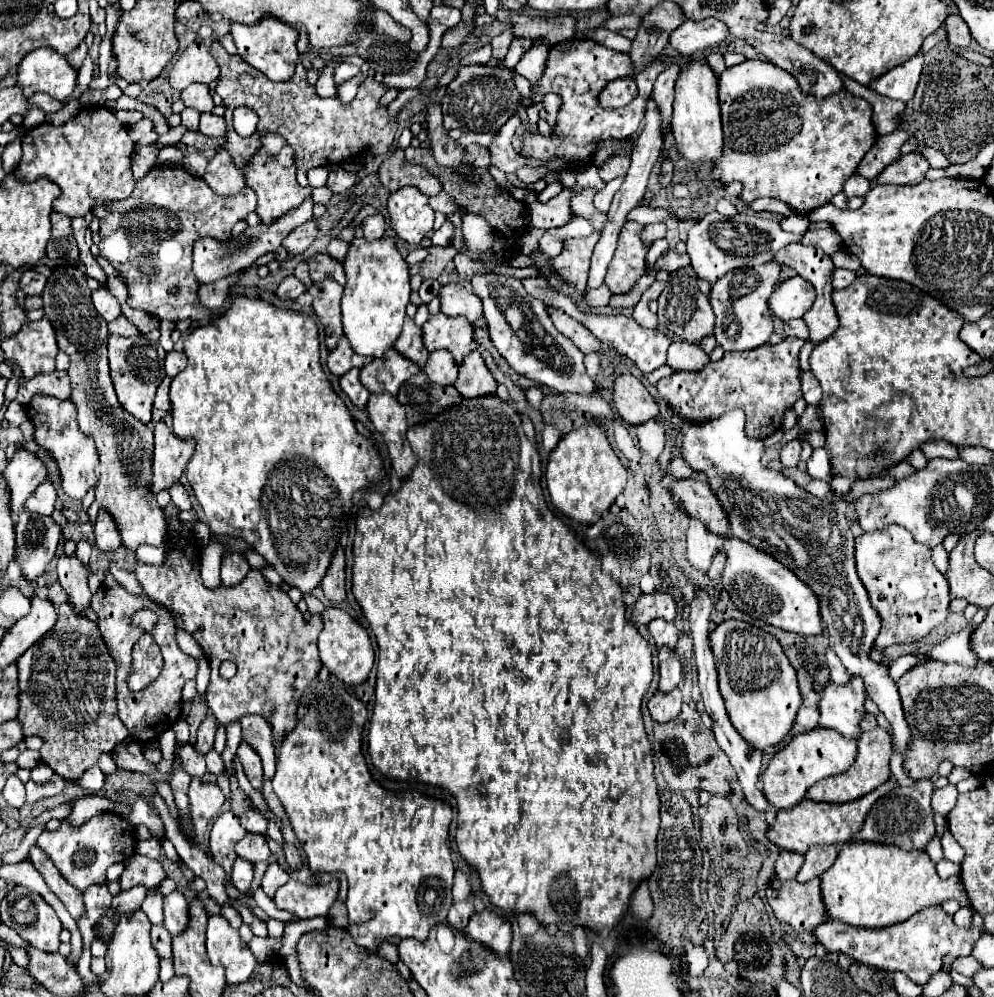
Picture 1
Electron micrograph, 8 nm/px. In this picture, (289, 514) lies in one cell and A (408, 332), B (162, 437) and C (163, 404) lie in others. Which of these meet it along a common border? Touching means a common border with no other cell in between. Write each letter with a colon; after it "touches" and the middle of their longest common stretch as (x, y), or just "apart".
A: apart
B: touches (194, 447)
C: touches (169, 396)

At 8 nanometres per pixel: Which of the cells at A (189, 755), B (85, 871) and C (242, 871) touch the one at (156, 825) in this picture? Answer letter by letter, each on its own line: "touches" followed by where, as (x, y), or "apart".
A: apart
B: touches (128, 822)
C: apart

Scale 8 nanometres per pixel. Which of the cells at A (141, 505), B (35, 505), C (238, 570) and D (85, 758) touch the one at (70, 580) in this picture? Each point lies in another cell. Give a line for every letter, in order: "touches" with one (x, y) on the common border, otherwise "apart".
A: apart
B: apart
C: apart
D: touches (75, 609)

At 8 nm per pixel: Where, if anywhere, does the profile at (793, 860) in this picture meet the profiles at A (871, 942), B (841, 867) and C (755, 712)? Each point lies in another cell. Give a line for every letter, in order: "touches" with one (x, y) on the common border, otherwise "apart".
A: apart
B: apart
C: apart

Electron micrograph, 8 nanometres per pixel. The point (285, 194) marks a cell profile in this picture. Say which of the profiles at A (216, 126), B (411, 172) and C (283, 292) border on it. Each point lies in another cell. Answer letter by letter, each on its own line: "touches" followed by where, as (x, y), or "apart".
A: apart
B: apart
C: apart

